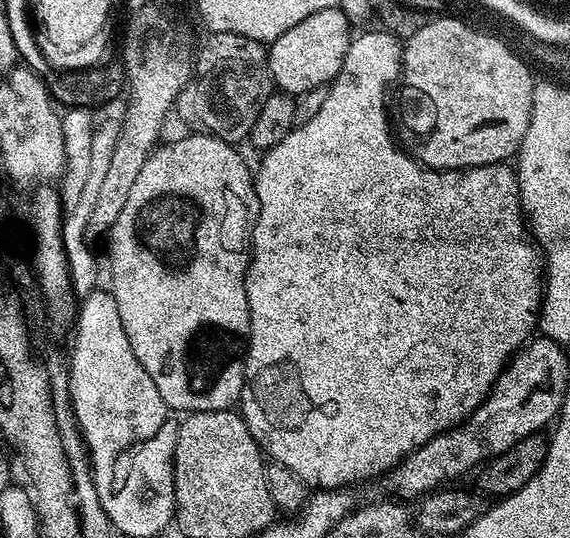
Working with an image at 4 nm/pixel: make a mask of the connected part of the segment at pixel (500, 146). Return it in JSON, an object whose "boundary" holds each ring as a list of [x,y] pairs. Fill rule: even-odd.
{"boundary":[[[458,17],[434,18],[427,21],[424,29],[416,29],[416,33],[405,40],[401,74],[410,75],[410,83],[418,83],[418,87],[430,91],[434,103],[438,103],[438,135],[434,135],[434,143],[426,147],[430,167],[436,171],[461,171],[464,167],[483,167],[513,160],[522,147],[524,133],[528,133],[536,79],[530,76],[525,61],[516,52],[509,51],[496,36],[485,35]]]}

